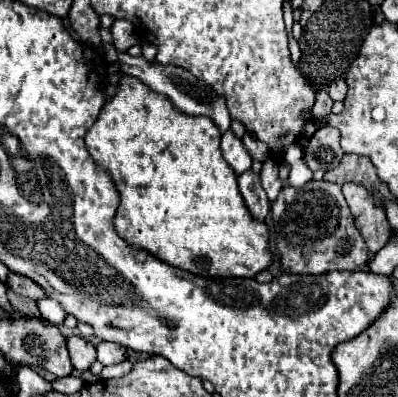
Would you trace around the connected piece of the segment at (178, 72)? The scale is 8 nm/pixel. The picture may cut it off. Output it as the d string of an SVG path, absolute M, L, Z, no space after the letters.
M104 45L104 53L108 61L122 63L124 73L140 79L142 83L150 85L150 89L154 89L156 93L162 93L164 97L168 97L178 111L192 115L192 117L212 119L214 125L220 129L220 133L226 133L230 129L230 115L226 109L226 101L222 101L222 97L218 97L216 93L210 93L210 89L206 89L202 81L190 77L190 73L186 73L184 69L178 69L176 65L160 65L158 61L146 61L144 57L132 57L128 53L120 53L114 45Z

